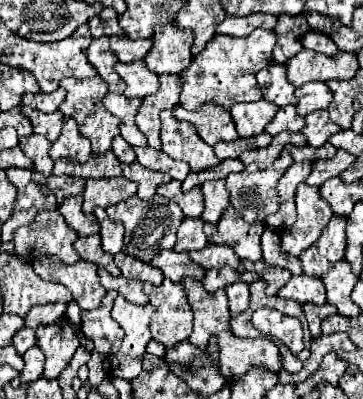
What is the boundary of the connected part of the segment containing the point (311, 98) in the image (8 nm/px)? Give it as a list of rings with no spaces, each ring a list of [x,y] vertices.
[[[305,83],[303,87],[299,87],[295,91],[295,97],[299,101],[297,103],[297,113],[301,117],[307,117],[313,111],[327,109],[331,99],[333,99],[333,93],[325,83]]]

